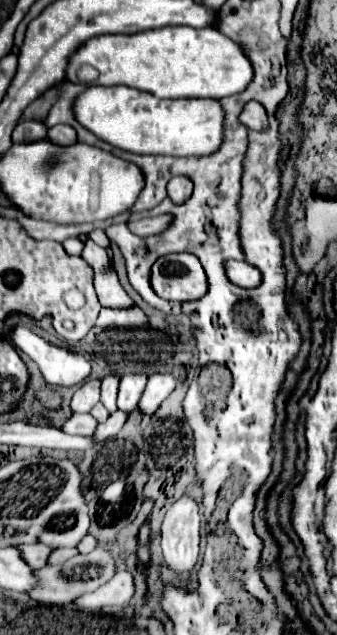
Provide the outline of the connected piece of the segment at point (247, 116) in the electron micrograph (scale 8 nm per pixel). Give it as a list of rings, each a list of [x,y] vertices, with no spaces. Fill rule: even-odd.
[[[249,102],[243,106],[241,114],[239,114],[239,120],[247,126],[247,128],[253,128],[253,130],[259,130],[259,128],[265,128],[267,124],[267,114],[265,114],[265,108],[259,104],[259,102]]]

